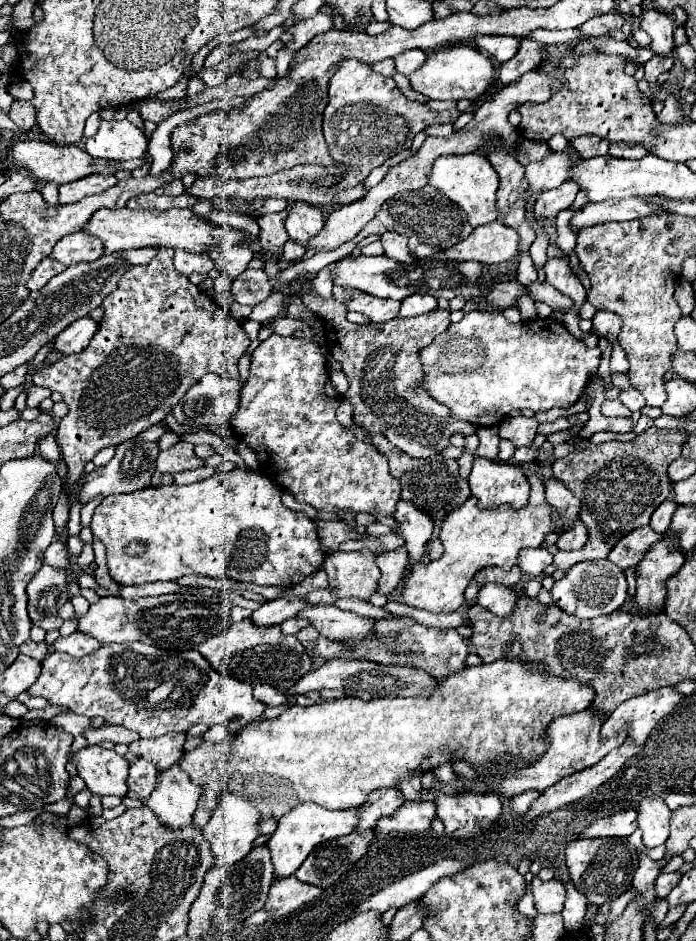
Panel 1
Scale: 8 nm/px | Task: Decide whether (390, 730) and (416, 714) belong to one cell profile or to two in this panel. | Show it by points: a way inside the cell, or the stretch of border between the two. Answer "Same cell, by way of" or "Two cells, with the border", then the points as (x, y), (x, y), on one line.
Same cell, by way of (404, 727)

